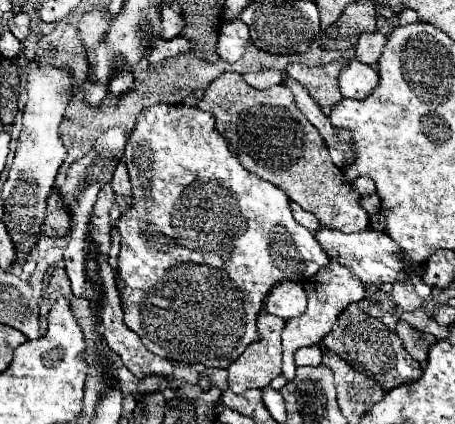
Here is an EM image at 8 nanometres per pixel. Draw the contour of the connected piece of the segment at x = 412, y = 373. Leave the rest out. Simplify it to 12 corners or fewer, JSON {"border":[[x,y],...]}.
{"border":[[358,303],[322,345],[384,391],[422,377],[400,337]]}

